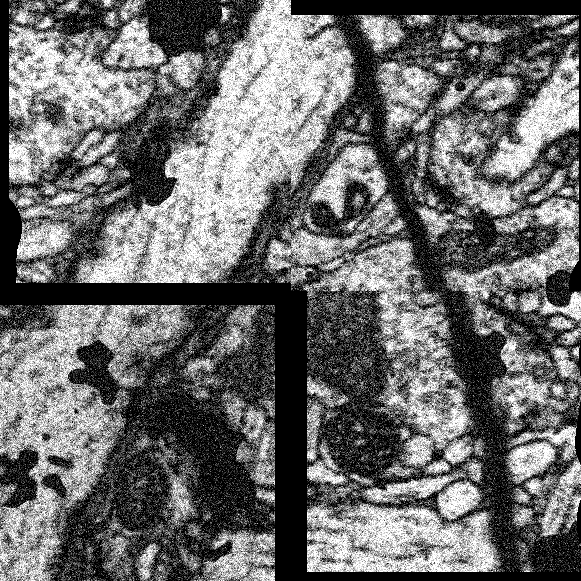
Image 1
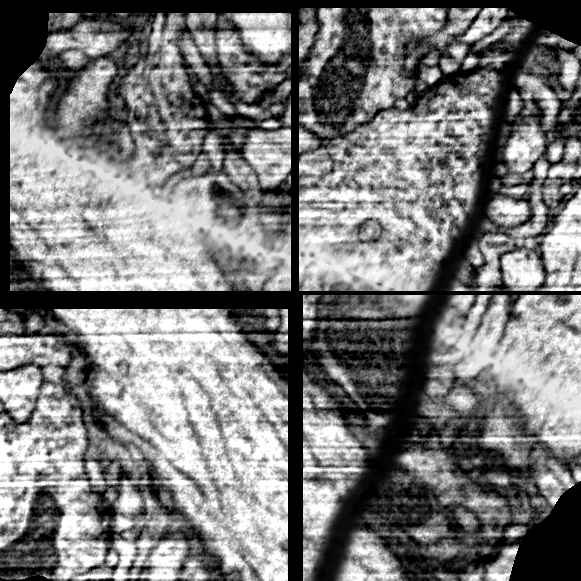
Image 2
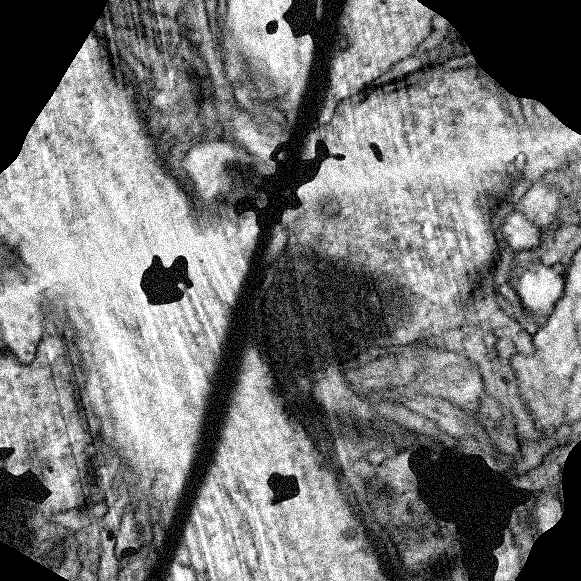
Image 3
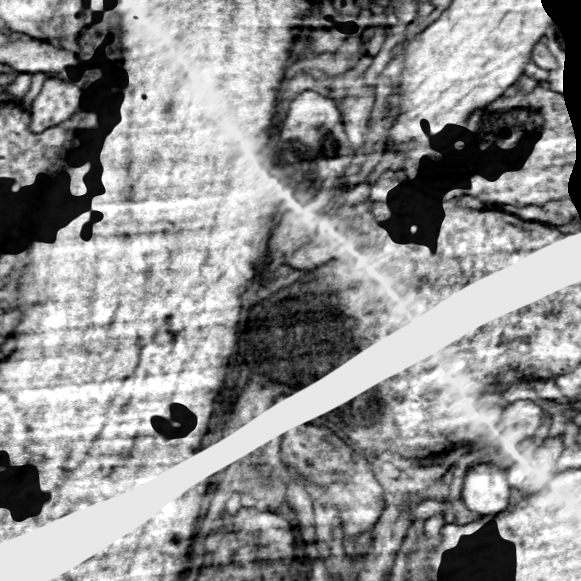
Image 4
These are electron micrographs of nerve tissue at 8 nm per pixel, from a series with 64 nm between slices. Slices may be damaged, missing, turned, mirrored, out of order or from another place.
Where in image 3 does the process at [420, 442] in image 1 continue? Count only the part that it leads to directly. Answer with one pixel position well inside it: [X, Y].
[500, 381]

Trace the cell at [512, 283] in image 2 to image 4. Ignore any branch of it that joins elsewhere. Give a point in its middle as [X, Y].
[486, 489]

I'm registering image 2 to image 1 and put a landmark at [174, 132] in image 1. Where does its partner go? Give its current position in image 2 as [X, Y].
[114, 388]

